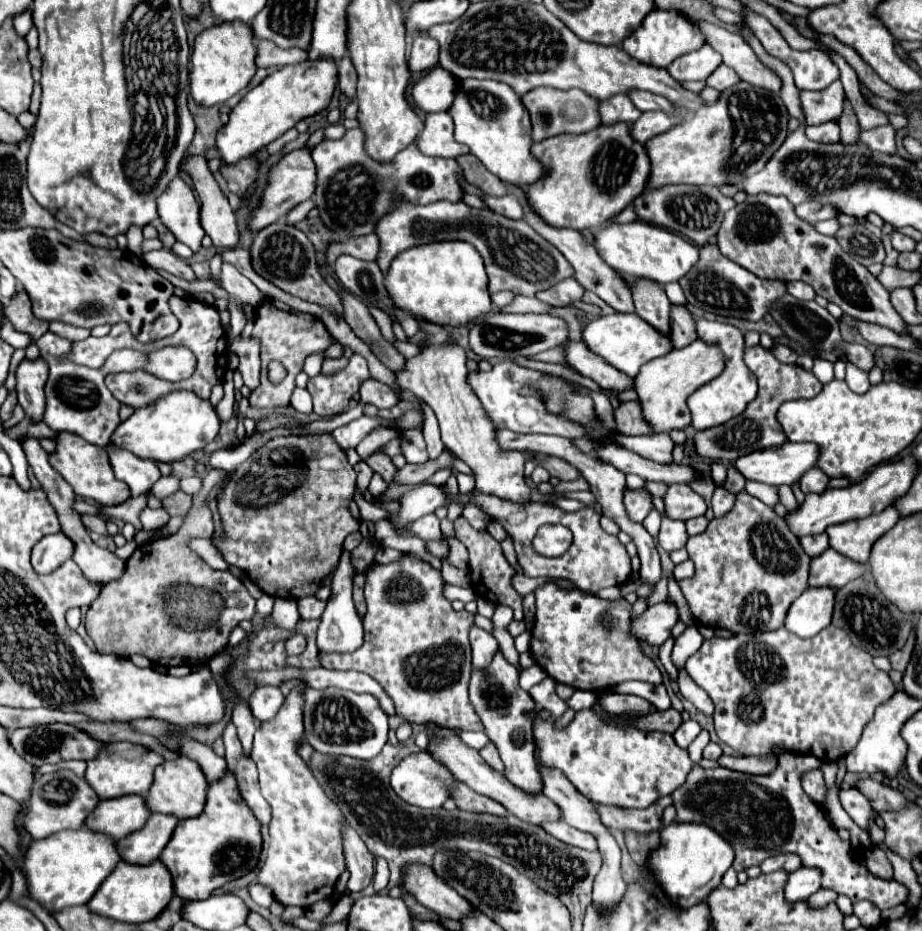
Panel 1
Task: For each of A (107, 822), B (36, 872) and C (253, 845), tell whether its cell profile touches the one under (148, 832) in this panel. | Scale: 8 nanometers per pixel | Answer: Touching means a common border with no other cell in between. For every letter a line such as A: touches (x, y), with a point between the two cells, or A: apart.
A: touches (137, 829)
B: touches (118, 850)
C: touches (168, 840)

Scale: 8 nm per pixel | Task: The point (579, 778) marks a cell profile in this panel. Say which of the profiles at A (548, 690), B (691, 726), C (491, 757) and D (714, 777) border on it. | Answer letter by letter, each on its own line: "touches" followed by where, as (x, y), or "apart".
A: touches (548, 711)
B: touches (676, 743)
C: apart
D: touches (684, 780)

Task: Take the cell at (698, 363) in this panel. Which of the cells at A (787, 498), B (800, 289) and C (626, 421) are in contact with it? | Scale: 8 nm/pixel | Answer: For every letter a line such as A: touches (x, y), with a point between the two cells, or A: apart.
A: apart
B: apart
C: touches (642, 418)

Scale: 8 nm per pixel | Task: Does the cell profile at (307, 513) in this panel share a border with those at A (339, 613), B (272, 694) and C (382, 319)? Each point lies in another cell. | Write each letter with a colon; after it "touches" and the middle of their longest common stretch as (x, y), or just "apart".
A: touches (339, 558)
B: apart
C: apart

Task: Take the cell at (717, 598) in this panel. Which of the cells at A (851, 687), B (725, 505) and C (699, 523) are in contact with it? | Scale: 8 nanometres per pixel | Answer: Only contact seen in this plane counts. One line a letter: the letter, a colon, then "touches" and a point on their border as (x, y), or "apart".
A: touches (758, 633)
B: touches (728, 510)
C: touches (702, 532)

